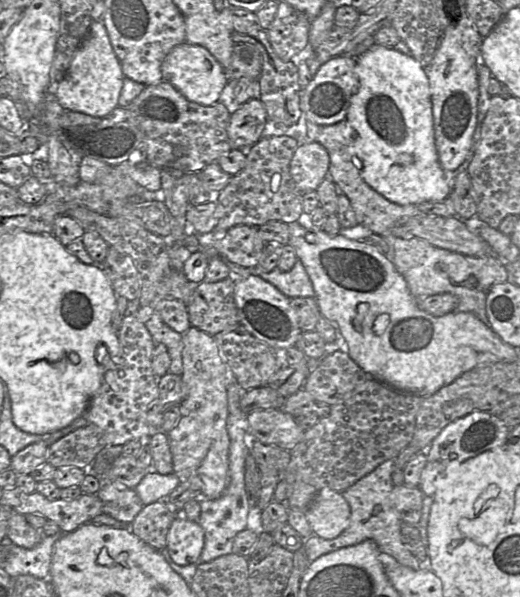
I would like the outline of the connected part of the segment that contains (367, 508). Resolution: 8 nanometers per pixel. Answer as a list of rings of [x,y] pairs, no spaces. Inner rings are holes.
[[[387,460],[341,493],[350,506],[350,524],[343,533],[334,539],[327,540],[313,534],[307,538],[303,548],[310,563],[322,555],[340,548],[372,540],[381,552],[393,557],[401,565],[414,570],[420,569],[420,563],[406,548],[402,540],[402,521],[394,503],[394,485],[392,483],[394,470],[394,460]]]

